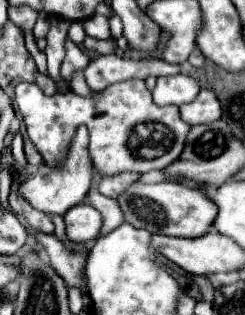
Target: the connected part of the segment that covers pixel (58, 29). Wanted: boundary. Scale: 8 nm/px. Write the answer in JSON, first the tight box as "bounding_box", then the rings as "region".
{"bounding_box":[44,17,68,91],"region":[[[52,17],[50,19],[50,27],[48,35],[46,35],[47,45],[44,49],[46,57],[48,57],[48,75],[58,83],[58,91],[66,91],[66,85],[60,85],[60,63],[65,57],[64,42],[68,35],[68,19],[60,19],[60,17]]]}

